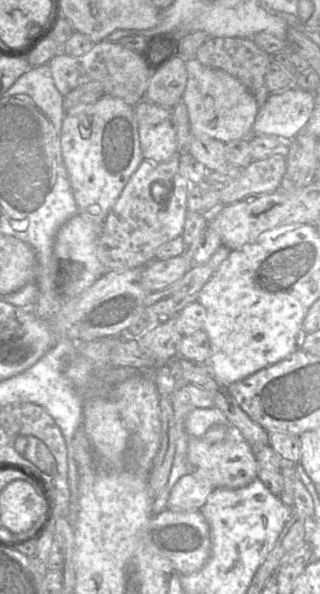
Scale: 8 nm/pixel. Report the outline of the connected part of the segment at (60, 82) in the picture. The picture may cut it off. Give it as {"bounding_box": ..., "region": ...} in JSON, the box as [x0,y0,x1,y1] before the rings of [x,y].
{"bounding_box":[48,39,152,106],"region":[[[103,39],[95,43],[91,50],[78,57],[59,52],[48,62],[54,85],[58,92],[65,96],[79,85],[97,81],[102,84],[104,94],[122,99],[130,106],[135,106],[145,99],[152,70],[150,70],[141,53],[137,53],[118,43]]]}

